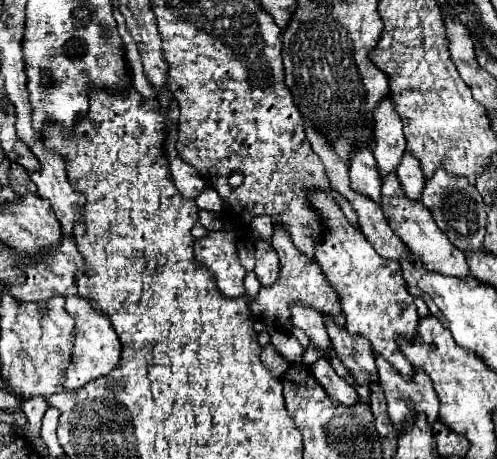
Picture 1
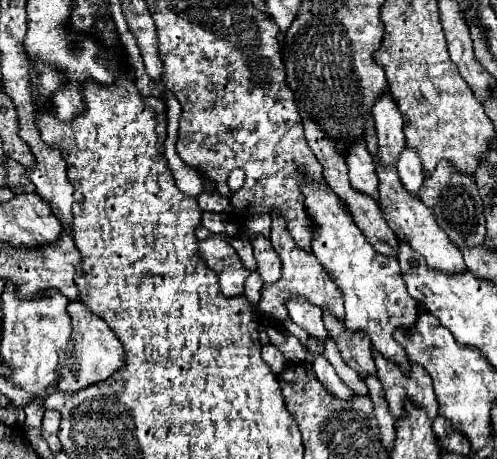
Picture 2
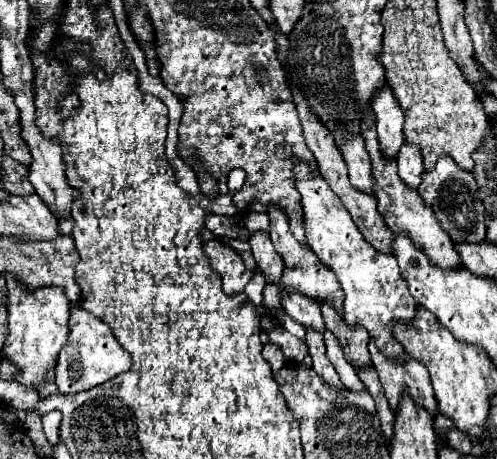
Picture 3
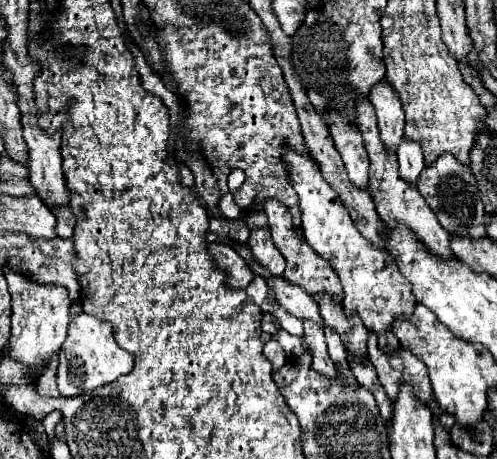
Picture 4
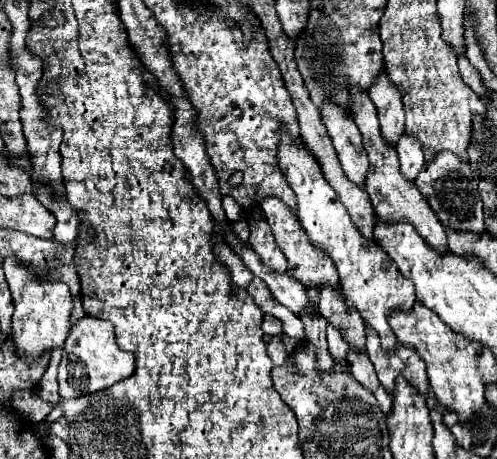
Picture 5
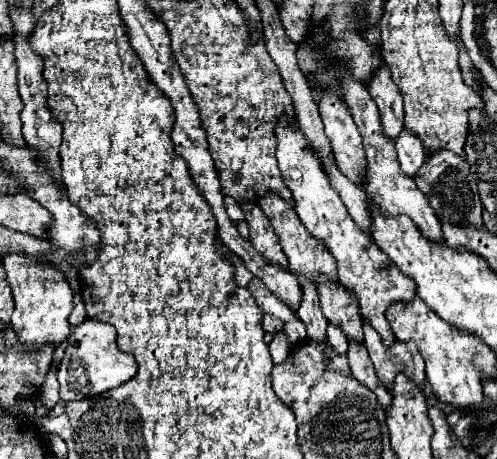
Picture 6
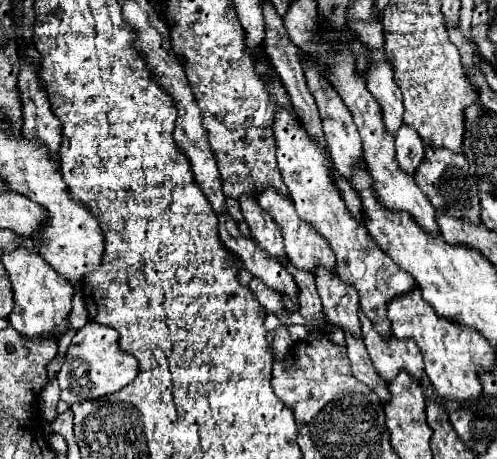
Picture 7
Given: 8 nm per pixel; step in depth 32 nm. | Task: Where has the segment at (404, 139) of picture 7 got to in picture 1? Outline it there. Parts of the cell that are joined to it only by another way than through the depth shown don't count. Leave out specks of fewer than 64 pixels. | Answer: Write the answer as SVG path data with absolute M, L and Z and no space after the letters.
M404 152L404 158L396 170L396 176L400 180L400 186L410 200L420 200L422 198L422 188L424 188L424 174L420 172L420 164L416 164L414 156L408 156Z

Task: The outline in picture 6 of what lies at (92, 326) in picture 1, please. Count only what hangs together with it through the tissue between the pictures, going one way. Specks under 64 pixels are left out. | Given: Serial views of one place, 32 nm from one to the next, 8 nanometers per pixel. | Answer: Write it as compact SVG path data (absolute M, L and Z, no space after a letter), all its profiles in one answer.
M86 318L82 324L74 326L68 344L70 346L67 346L57 371L60 398L64 402L82 400L84 396L96 396L100 392L106 392L108 388L116 388L116 384L124 384L136 374L134 356L122 352L116 346L116 330L108 322Z

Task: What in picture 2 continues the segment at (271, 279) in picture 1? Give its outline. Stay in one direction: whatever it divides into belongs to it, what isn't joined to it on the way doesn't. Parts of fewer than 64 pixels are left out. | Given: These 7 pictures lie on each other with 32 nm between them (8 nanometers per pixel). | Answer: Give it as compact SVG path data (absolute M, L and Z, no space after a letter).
M258 236L252 240L254 246L254 258L256 258L256 272L264 280L264 284L274 284L280 278L280 258L276 256L276 250L272 248L270 240L264 236Z

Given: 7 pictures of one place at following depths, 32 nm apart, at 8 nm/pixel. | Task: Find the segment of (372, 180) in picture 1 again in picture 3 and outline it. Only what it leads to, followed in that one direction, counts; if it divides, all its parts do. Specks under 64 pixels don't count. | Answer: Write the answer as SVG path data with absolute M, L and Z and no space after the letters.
M348 140L344 148L340 148L344 162L348 166L348 176L354 188L366 194L374 194L376 178L372 174L372 162L364 148L364 140Z

